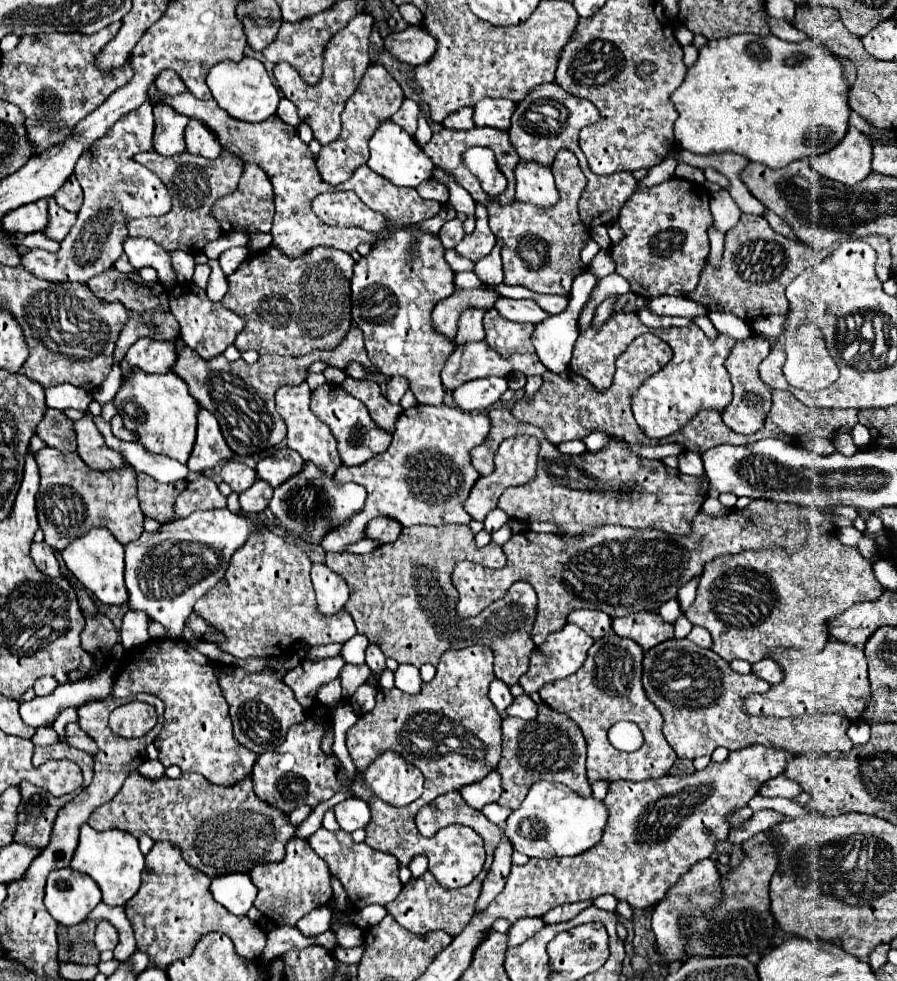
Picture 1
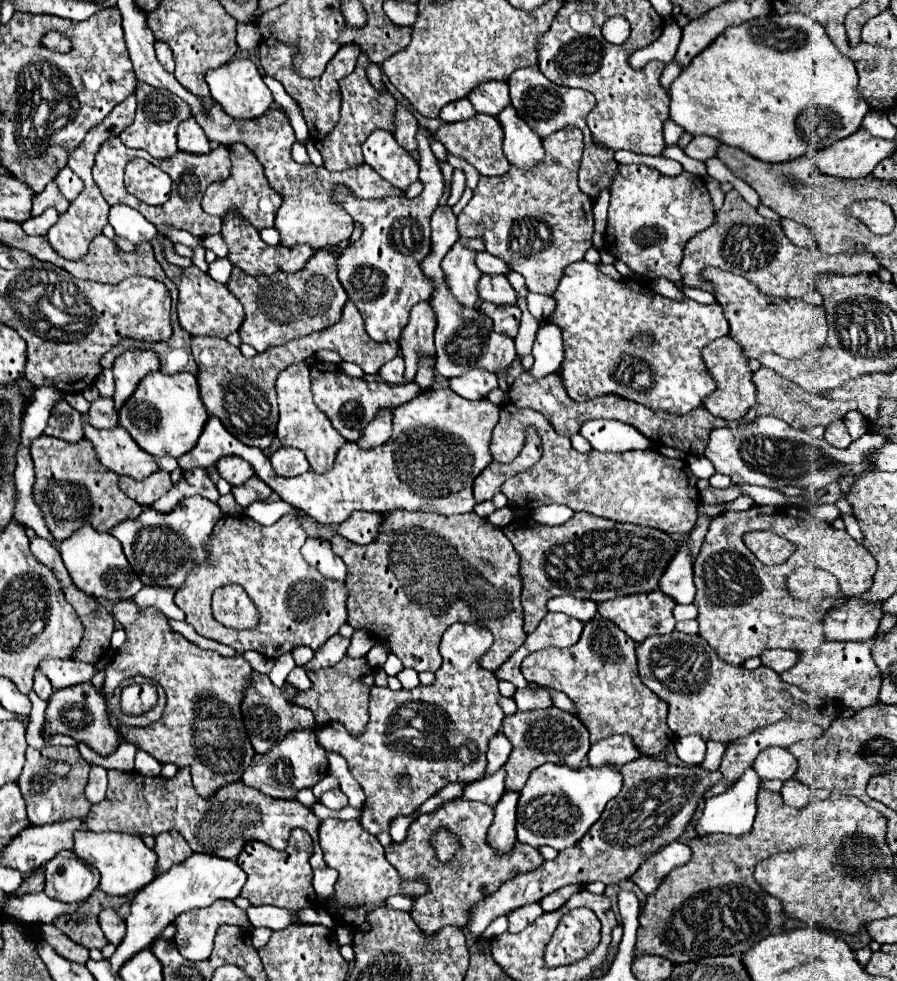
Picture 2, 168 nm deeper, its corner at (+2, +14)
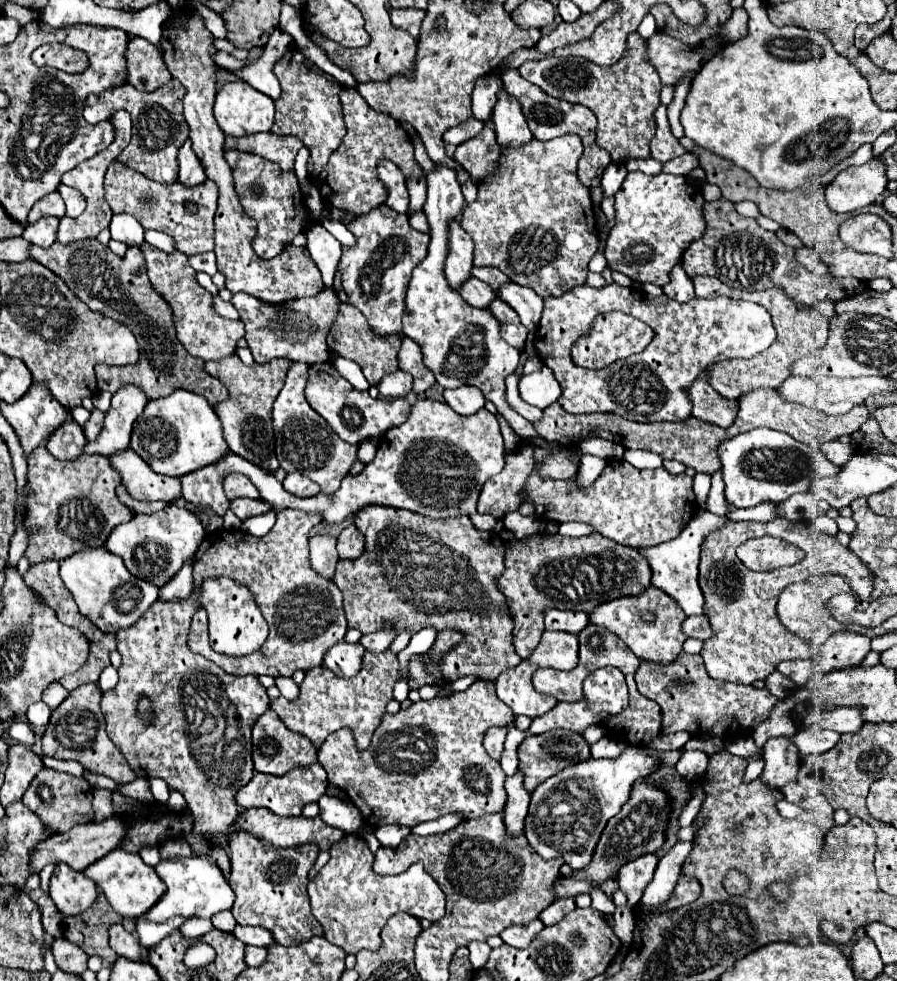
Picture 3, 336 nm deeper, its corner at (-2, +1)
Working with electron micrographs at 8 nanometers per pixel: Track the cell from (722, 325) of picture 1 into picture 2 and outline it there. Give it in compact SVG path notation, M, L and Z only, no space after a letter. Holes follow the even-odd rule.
M680 284L680 290L682 290L682 294L684 294L686 298L690 298L690 300L704 302L704 304L714 302L714 296L712 296L710 292L706 292L706 290L700 290L700 288L686 288L684 284Z

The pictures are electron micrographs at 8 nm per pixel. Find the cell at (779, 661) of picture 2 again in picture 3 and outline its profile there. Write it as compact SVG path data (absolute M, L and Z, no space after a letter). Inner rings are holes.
M796 659L796 661L782 661L778 663L776 671L780 671L784 677L794 681L798 687L802 687L808 677L814 673L814 661L812 659Z

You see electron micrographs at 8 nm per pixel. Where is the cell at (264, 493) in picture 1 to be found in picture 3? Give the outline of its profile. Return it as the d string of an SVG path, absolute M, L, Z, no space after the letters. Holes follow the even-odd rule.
M232 499L230 509L238 515L240 521L246 521L248 517L268 513L272 507L270 507L270 503L266 503L262 499Z

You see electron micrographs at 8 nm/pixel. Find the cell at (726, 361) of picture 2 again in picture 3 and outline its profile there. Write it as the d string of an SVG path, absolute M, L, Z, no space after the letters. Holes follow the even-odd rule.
M704 371L690 387L690 399L694 399L694 417L722 429L730 427L738 417L738 399L726 399L710 385L710 373Z

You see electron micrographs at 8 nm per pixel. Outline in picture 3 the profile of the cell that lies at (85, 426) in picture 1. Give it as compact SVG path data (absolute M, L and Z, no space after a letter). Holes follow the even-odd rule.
M130 447L108 457L120 473L122 485L138 501L174 501L180 493L180 479L154 473Z

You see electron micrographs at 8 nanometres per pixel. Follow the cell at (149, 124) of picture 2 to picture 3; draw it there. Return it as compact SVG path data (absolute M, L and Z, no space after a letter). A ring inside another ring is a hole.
M172 79L164 87L156 91L138 91L130 83L120 85L116 89L110 89L102 95L90 95L84 109L84 119L88 123L98 123L106 117L110 117L110 111L126 109L132 115L132 141L122 153L116 157L126 167L144 173L146 177L170 183L178 179L178 161L176 153L188 139L188 125L182 115L182 97L186 89L182 89L182 83L178 79Z

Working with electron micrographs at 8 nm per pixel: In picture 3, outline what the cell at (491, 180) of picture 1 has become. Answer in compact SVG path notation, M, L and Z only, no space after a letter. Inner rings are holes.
M562 135L558 139L552 139L552 141L536 141L532 139L530 143L526 143L524 147L520 149L504 149L502 151L502 161L500 161L500 169L498 169L498 175L494 177L488 177L486 181L480 181L478 183L478 199L476 203L472 205L466 205L464 211L462 211L462 229L472 237L474 241L474 265L480 267L480 265L494 265L498 267L502 273L508 275L510 281L516 281L518 285L524 285L524 287L530 287L534 289L542 299L548 299L548 297L560 297L564 295L566 291L574 289L576 285L582 285L586 283L586 275L588 275L588 261L592 259L592 255L596 253L598 249L598 231L596 231L596 217L594 217L594 205L592 205L592 197L590 197L590 191L578 181L578 159L582 157L582 151L584 151L584 145L582 141L578 139L578 135Z

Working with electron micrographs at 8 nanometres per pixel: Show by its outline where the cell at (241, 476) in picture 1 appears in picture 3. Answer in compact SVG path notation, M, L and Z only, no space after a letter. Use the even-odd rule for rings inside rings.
M230 473L224 479L224 491L228 499L238 499L238 497L250 497L250 499L258 499L258 489L250 483L248 477L240 475L240 473Z

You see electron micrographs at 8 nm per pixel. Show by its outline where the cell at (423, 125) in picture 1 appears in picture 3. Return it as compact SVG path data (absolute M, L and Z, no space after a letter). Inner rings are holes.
M386 203L362 215L358 221L352 221L350 231L356 235L358 245L342 253L334 279L338 297L342 303L360 309L378 335L400 335L410 273L426 259L430 235L412 229L408 215L396 213Z

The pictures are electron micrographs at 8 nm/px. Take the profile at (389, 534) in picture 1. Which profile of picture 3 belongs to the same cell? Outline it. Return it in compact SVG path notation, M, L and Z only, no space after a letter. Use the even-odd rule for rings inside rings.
M348 525L338 537L338 553L342 559L356 559L364 553L364 535L356 525Z

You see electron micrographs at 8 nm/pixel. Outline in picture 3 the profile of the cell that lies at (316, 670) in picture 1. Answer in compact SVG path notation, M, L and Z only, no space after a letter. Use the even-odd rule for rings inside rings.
M346 641L336 643L326 655L324 655L324 665L336 675L336 677L354 677L362 665L364 649L360 643L348 645Z

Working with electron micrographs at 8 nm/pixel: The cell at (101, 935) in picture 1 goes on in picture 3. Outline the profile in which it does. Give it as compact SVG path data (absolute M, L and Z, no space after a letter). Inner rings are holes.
M116 923L110 927L110 947L120 955L120 957L126 957L126 959L132 959L132 961L138 961L140 955L142 955L142 947L138 945L138 939L134 937L134 933L126 931L122 923Z

